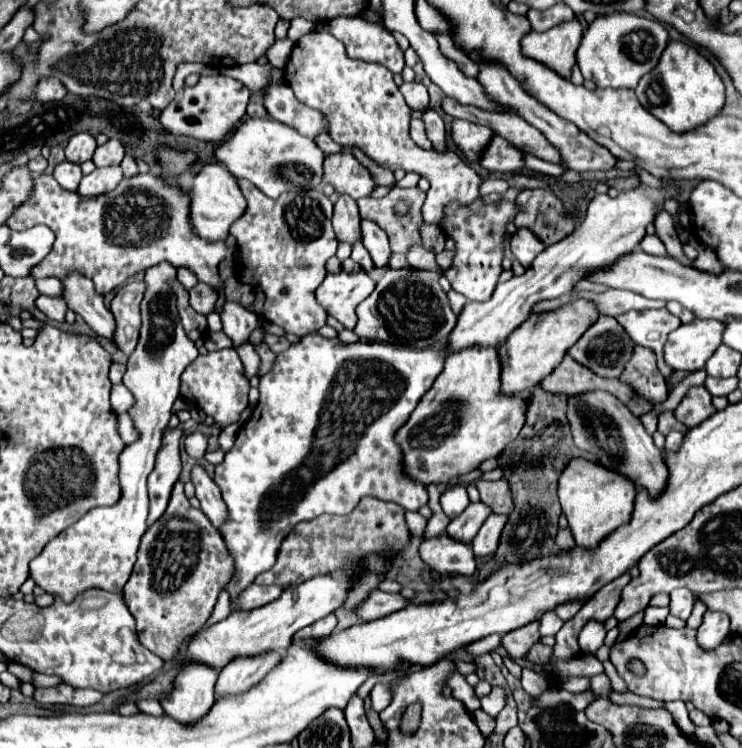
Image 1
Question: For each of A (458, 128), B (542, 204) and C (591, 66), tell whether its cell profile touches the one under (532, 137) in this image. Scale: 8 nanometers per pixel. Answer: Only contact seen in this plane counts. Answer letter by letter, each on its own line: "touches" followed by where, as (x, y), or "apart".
A: touches (476, 123)
B: apart
C: apart

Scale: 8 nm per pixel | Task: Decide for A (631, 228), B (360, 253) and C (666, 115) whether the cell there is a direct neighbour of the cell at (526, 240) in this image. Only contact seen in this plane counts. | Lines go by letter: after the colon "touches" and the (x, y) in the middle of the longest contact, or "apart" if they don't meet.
A: touches (535, 256)
B: apart
C: apart

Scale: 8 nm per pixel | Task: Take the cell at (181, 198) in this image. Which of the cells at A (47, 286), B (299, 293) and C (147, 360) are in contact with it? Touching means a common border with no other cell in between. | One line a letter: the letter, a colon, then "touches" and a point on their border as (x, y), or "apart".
A: touches (50, 277)
B: touches (238, 253)
C: touches (162, 261)

